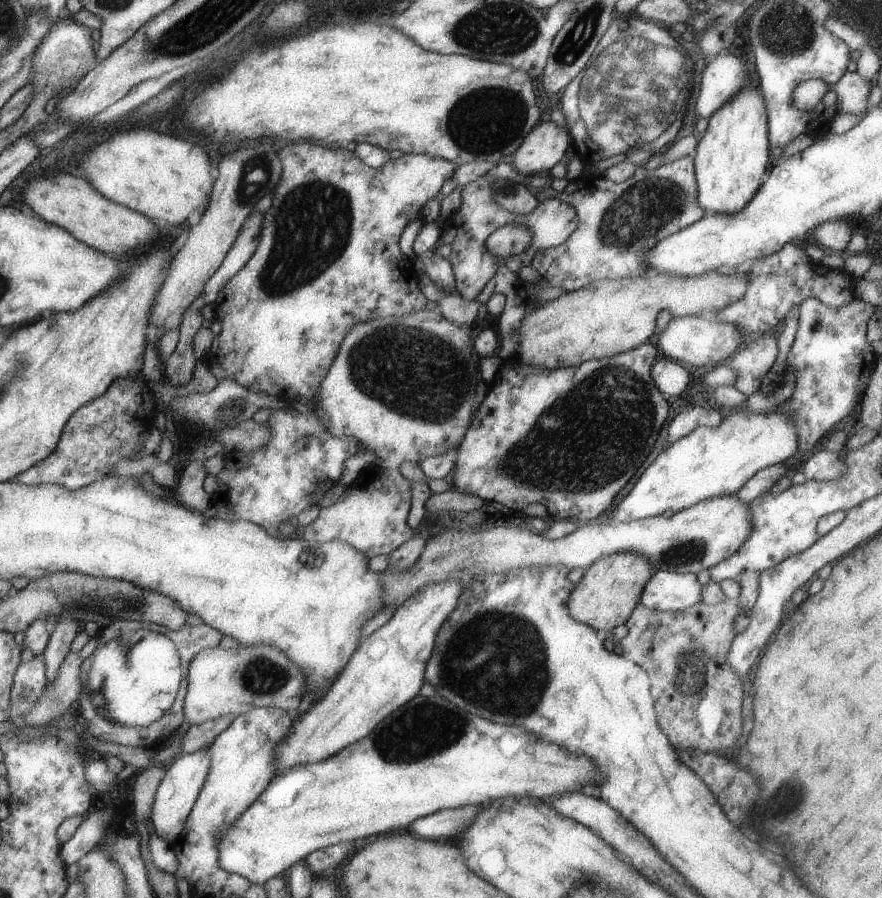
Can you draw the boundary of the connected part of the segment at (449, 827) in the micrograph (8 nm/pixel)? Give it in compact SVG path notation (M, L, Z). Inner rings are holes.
M464 806L458 809L439 809L409 823L409 830L417 837L432 841L446 841L455 838L473 820L478 806Z

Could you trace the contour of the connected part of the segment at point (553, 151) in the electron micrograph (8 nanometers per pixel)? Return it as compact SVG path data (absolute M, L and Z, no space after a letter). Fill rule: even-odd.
M552 121L541 122L530 129L529 134L525 136L519 148L515 151L515 156L511 162L513 168L516 168L524 175L547 175L548 170L563 158L565 150L572 146L572 140L567 130Z

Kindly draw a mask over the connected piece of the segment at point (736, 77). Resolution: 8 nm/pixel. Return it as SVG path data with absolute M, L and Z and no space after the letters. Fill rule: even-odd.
M717 54L701 72L694 112L708 119L726 100L743 86L743 64L731 54Z

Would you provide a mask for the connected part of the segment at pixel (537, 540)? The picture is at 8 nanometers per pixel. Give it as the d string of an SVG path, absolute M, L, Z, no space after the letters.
M737 495L714 496L699 501L697 504L674 512L671 517L663 518L661 515L645 517L626 523L597 524L595 520L588 520L579 524L577 530L560 539L547 540L539 534L521 530L521 528L505 528L495 526L489 530L475 530L472 527L466 529L446 529L445 532L433 536L425 541L425 546L419 558L402 571L391 572L383 569L380 577L382 588L382 604L395 604L397 607L405 602L414 592L423 588L426 584L433 584L447 579L459 579L463 583L469 583L470 579L478 574L506 573L513 569L525 567L540 567L547 565L552 567L562 564L564 567L586 569L594 560L618 552L636 552L646 556L653 563L657 571L671 571L672 573L693 573L708 569L714 564L731 556L745 542L752 531L751 513L747 503L744 503Z

